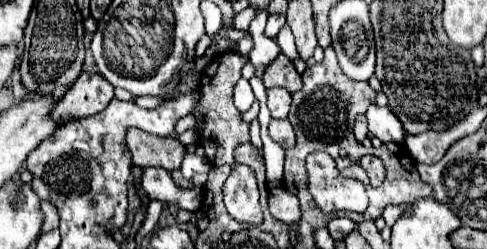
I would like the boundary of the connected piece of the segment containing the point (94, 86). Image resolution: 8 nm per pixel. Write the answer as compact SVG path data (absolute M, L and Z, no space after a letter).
M99 72L81 74L67 94L57 102L53 116L57 120L83 118L101 112L113 98L113 86Z

